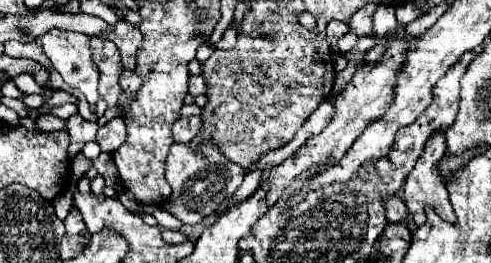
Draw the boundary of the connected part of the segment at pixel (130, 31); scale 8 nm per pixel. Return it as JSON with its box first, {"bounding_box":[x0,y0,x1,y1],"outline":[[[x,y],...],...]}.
{"bounding_box":[101,20,141,70],"outline":[[[119,20],[117,24],[109,26],[109,32],[105,32],[105,36],[101,38],[111,40],[117,46],[125,68],[129,70],[135,68],[135,54],[137,54],[137,48],[141,46],[141,30],[137,26],[129,24],[127,20]]]}

